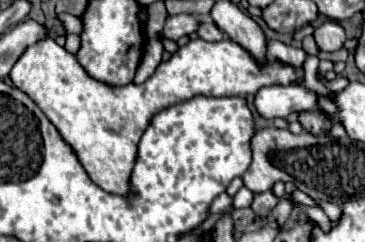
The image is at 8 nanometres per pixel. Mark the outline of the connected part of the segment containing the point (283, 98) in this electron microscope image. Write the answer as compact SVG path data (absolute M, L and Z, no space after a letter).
M272 85L256 93L254 107L264 119L288 117L290 113L316 109L316 93L304 85Z

